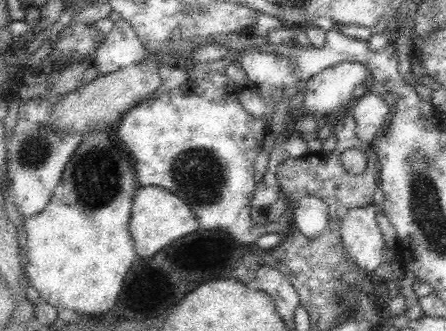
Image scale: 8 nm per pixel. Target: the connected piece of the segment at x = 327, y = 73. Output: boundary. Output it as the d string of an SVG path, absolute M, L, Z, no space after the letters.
M345 61L325 68L304 82L303 110L299 115L327 115L335 112L335 108L349 102L353 103L353 91L364 82L370 72L360 62Z

